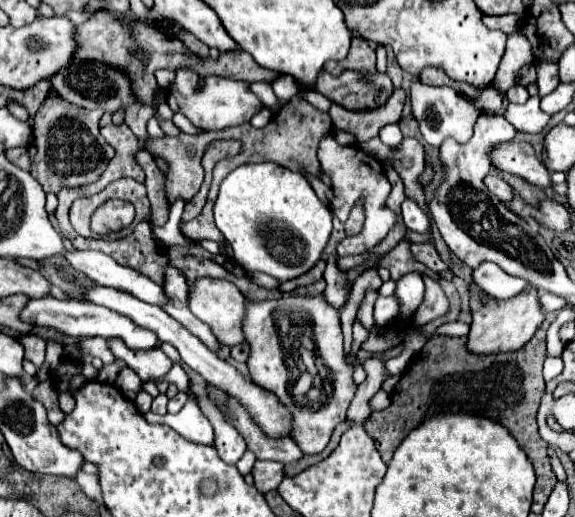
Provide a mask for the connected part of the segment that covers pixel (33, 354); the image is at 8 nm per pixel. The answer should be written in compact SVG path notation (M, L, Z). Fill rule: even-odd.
M25 335L17 339L24 347L25 359L40 369L45 359L46 341L36 335Z

